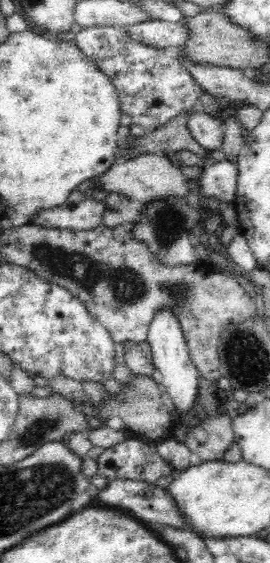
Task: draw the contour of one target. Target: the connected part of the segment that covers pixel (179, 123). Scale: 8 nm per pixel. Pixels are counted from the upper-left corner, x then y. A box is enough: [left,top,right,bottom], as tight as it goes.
[116,112,212,163]

